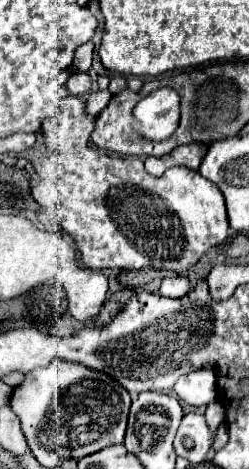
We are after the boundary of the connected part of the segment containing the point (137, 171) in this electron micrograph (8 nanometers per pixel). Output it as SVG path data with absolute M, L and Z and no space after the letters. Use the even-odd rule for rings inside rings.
M68 97L60 105L60 113L46 119L42 129L46 137L46 157L40 172L41 182L46 182L43 201L52 202L52 221L60 223L66 233L76 241L82 261L90 269L168 269L184 273L194 265L208 249L222 245L228 235L228 215L222 191L198 171L186 167L172 167L162 177L152 177L146 173L142 159L138 157L108 157L92 149L90 134L94 130L96 115L86 111L86 103L78 97Z

